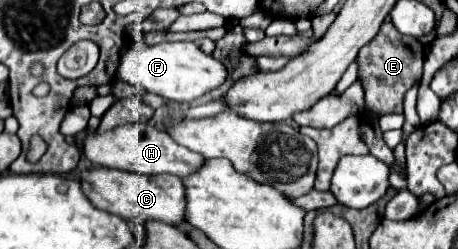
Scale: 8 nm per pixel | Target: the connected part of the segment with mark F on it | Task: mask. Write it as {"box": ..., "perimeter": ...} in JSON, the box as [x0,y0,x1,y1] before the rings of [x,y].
{"box":[116,32,228,102],"perimeter":[[[142,32],[134,34],[130,48],[122,48],[116,74],[120,80],[140,86],[146,92],[160,94],[172,102],[192,102],[198,96],[222,86],[228,76],[224,64],[214,56],[204,54],[194,42],[160,42],[150,46],[144,42]]]}

